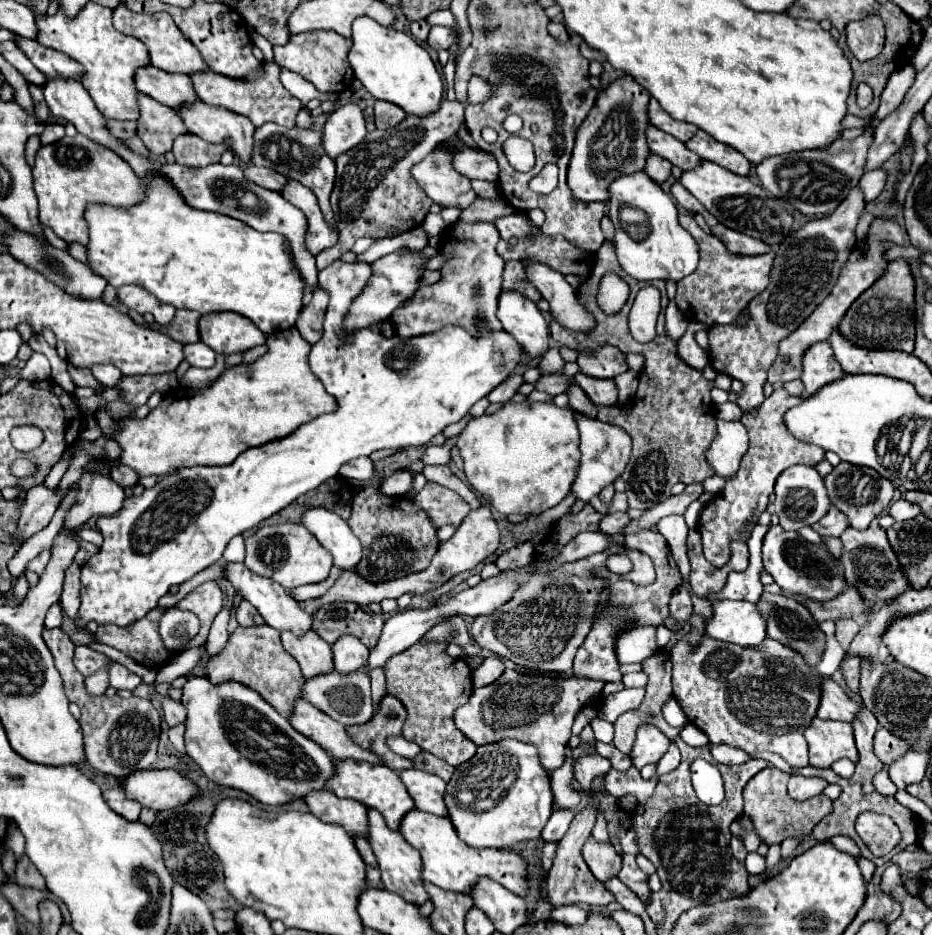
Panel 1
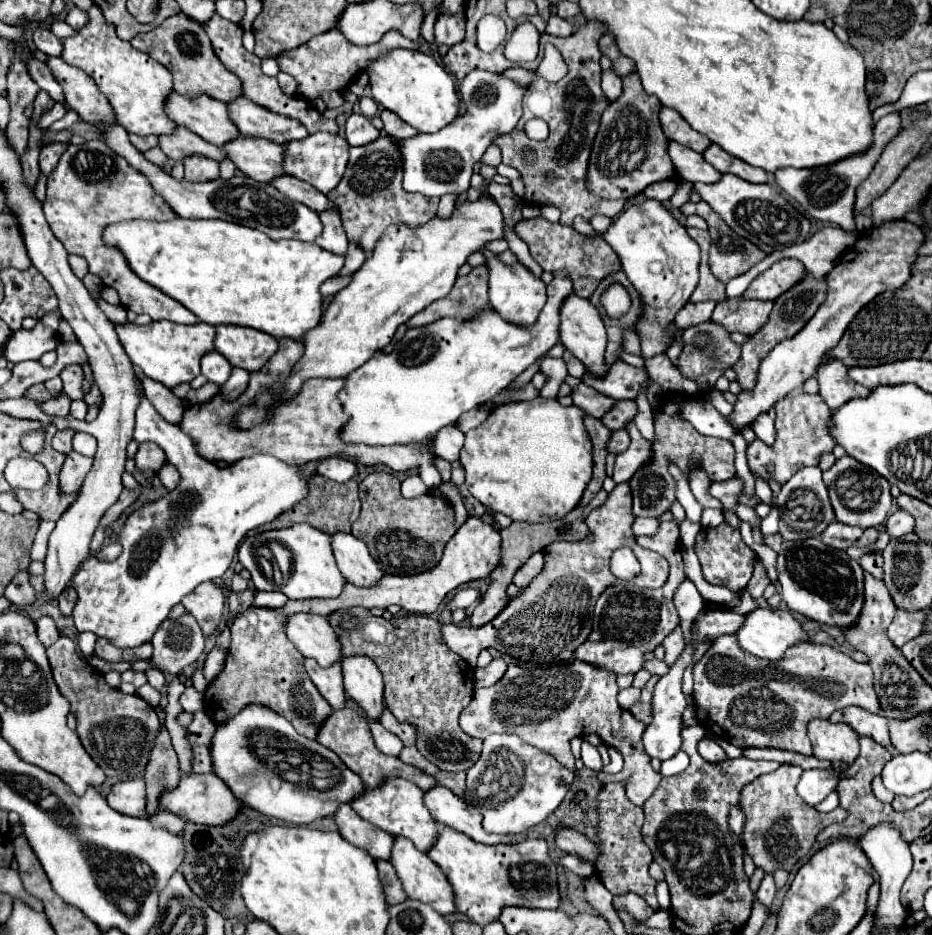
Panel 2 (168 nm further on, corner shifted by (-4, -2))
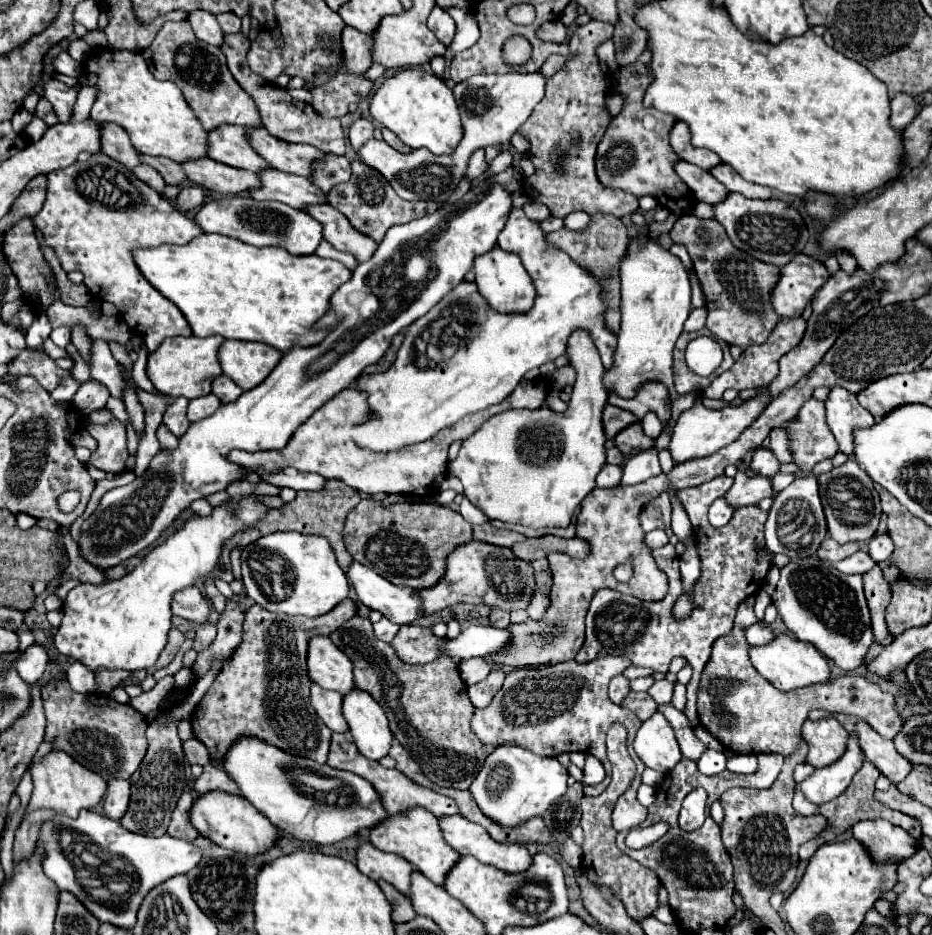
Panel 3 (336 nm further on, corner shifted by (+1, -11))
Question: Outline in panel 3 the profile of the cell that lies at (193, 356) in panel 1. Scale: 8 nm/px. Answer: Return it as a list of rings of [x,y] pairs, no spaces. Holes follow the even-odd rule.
[[[220,375],[218,379],[214,379],[212,383],[212,393],[222,401],[222,403],[230,403],[234,399],[238,399],[242,395],[242,389],[238,385],[234,385],[232,379],[228,379],[226,375]]]

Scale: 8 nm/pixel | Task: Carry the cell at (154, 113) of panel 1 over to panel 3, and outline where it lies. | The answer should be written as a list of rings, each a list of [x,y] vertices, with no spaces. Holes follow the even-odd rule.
[[[198,159],[198,161],[186,161],[182,163],[188,179],[194,185],[200,185],[204,189],[222,193],[222,195],[238,195],[248,193],[252,189],[258,189],[258,175],[252,171],[234,169],[228,165],[222,165],[214,159]]]

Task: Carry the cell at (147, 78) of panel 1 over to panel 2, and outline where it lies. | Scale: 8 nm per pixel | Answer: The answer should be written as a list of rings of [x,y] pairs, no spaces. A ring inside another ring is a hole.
[[[171,90],[165,100],[165,112],[175,124],[189,128],[215,146],[239,136],[237,126],[227,116],[225,104],[207,98],[207,94],[199,94],[199,98],[183,98],[179,92]]]

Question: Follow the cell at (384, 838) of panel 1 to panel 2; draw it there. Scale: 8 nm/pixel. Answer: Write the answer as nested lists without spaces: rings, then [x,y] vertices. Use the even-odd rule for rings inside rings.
[[[395,836],[395,844],[393,844],[393,850],[391,850],[391,864],[393,864],[395,872],[397,872],[397,878],[403,884],[403,890],[405,890],[407,898],[425,902],[425,904],[429,904],[433,910],[437,910],[443,916],[449,914],[449,912],[455,912],[451,884],[447,882],[445,874],[441,872],[441,868],[427,854],[423,854],[421,850],[417,850],[411,844],[411,840]]]

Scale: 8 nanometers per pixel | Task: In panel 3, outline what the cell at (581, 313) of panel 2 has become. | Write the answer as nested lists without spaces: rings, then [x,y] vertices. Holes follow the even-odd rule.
[[[586,331],[572,333],[566,355],[570,357],[570,365],[578,375],[566,413],[554,413],[548,407],[534,411],[510,409],[498,413],[490,417],[474,435],[462,441],[458,457],[448,465],[448,471],[462,481],[468,501],[478,507],[490,521],[498,519],[502,523],[514,523],[532,529],[568,527],[582,499],[596,487],[596,475],[606,465],[606,437],[602,427],[602,409],[608,403],[608,393],[602,385],[602,375],[606,369],[600,361],[596,345]]]

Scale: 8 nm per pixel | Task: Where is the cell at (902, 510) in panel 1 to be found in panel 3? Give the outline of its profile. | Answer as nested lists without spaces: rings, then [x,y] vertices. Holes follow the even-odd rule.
[[[876,535],[876,537],[870,539],[868,555],[872,557],[872,561],[880,563],[880,561],[890,559],[892,551],[894,551],[894,545],[892,545],[892,539],[888,535]]]

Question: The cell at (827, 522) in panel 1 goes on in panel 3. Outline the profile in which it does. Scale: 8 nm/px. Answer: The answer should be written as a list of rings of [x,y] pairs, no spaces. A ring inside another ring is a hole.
[[[824,539],[822,541],[822,547],[816,551],[816,555],[824,561],[842,561],[850,555],[854,555],[858,551],[858,543],[846,543],[846,545],[840,545],[840,543],[834,543],[834,539]]]

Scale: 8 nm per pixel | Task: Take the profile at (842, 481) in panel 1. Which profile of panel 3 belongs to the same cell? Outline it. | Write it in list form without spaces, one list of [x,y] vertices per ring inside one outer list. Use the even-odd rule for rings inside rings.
[[[848,459],[842,467],[834,467],[830,473],[820,475],[818,485],[822,507],[826,513],[828,535],[834,541],[848,543],[848,541],[866,541],[874,537],[882,515],[880,497],[874,489],[872,479],[866,475],[866,471],[862,471],[862,467],[854,459]]]

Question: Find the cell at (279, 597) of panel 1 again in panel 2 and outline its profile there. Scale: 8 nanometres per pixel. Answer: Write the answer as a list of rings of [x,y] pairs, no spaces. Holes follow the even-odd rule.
[[[299,612],[289,614],[283,624],[287,638],[291,638],[291,642],[303,656],[315,658],[321,666],[331,666],[333,662],[343,660],[341,644],[325,616]]]

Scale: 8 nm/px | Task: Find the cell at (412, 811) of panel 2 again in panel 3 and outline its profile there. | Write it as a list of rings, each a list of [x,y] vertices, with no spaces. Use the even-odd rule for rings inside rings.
[[[414,807],[406,815],[388,817],[384,823],[380,823],[370,831],[370,843],[380,851],[408,859],[408,863],[412,863],[416,871],[420,871],[424,877],[434,881],[434,885],[442,885],[442,887],[446,875],[450,873],[450,867],[454,867],[454,863],[460,859],[460,853],[454,851],[442,837],[438,817],[434,817],[430,811],[422,807]]]

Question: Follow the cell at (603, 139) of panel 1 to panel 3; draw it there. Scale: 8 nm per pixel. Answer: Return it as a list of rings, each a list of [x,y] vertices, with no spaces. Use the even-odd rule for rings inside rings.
[[[646,47],[644,53],[638,57],[638,63],[626,65],[614,73],[614,89],[620,91],[624,97],[622,113],[616,115],[606,135],[602,137],[596,153],[596,173],[602,185],[606,187],[620,187],[630,191],[636,197],[652,195],[660,205],[664,205],[676,217],[694,215],[696,199],[692,191],[686,187],[684,181],[674,171],[674,165],[680,157],[670,147],[670,127],[676,123],[674,115],[660,113],[656,109],[646,109],[642,105],[646,85],[650,85],[654,77],[650,75],[650,49]]]

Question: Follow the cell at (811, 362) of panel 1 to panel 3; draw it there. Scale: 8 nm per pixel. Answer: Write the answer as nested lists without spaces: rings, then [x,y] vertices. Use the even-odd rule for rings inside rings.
[[[834,387],[826,399],[828,427],[834,433],[840,453],[854,455],[854,431],[858,427],[872,427],[874,417],[858,403],[856,395],[848,393],[844,387]]]

